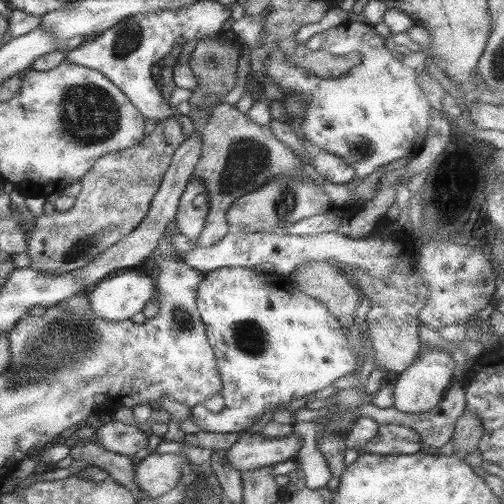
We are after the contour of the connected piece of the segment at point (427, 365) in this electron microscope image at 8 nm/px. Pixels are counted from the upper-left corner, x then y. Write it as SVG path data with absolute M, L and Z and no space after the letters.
M421 348L415 360L395 380L391 407L405 414L421 414L431 410L448 390L446 386L451 380L453 368L450 353L437 348Z

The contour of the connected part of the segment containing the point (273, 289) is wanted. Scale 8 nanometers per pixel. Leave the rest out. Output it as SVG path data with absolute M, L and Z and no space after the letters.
M239 266L219 267L203 273L195 294L199 320L205 327L221 380L223 408L211 413L202 404L190 411L193 424L204 432L243 433L255 428L262 414L281 408L283 404L327 388L341 376L351 375L357 366L357 357L345 339L341 323L311 295L291 288L290 277L283 278L264 269L240 269Z

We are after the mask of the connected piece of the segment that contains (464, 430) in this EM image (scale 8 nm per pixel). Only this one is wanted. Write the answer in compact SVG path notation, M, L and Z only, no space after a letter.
M464 409L463 413L455 421L451 442L453 450L456 450L455 455L461 460L465 460L468 453L477 452L477 444L484 429L477 419L477 415L469 409Z

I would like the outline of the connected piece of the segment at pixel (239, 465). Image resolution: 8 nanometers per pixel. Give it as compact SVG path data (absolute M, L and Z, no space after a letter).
M263 432L252 435L237 434L237 440L225 450L223 459L239 472L271 467L285 460L293 460L299 450L299 437L289 434L285 438L268 439Z

